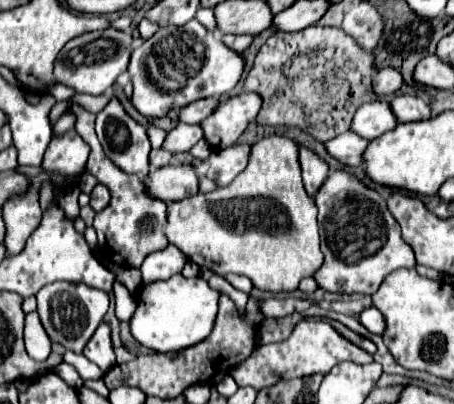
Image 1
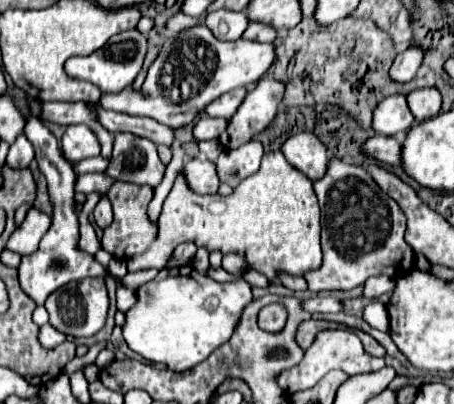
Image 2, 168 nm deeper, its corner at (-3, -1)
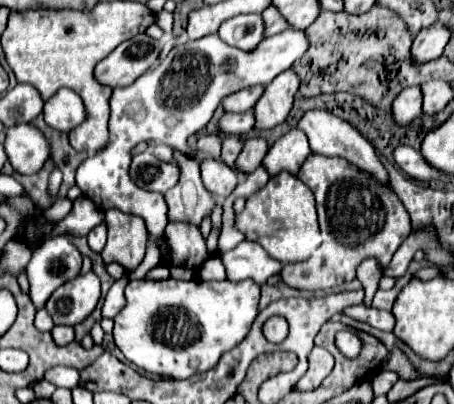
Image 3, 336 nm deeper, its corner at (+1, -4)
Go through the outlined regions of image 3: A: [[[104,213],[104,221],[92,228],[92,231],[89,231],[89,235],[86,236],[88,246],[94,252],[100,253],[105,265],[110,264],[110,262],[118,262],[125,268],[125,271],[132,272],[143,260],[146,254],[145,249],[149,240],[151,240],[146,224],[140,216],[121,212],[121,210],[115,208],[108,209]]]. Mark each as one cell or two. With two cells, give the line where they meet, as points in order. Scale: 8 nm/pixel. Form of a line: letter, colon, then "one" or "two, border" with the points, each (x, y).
A: two, border (105, 220), (107, 235), (100, 252)

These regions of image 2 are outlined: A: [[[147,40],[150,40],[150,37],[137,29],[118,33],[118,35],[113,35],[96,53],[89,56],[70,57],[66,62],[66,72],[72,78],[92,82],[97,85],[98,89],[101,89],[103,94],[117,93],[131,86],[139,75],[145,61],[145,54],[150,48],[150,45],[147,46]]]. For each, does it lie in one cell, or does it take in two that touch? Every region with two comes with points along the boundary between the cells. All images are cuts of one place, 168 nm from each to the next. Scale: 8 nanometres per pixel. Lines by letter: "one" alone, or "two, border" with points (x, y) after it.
A: one

